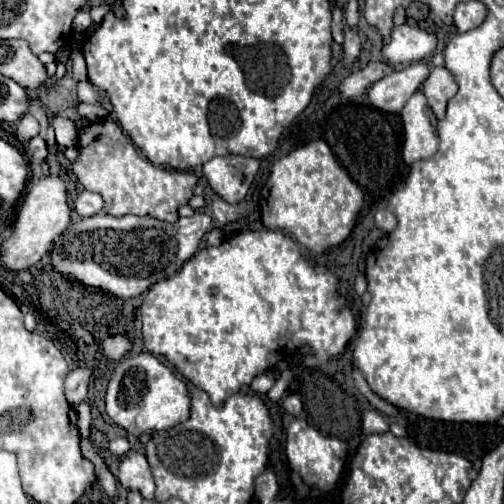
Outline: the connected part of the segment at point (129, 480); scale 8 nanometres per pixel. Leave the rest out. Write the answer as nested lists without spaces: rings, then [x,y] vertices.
[[[135,450],[127,452],[125,458],[121,460],[119,476],[117,478],[119,478],[119,482],[121,482],[121,486],[125,490],[137,488],[143,498],[153,500],[155,482],[153,482],[153,476],[151,476],[151,470],[149,470],[149,464],[147,464],[145,454],[135,452]]]

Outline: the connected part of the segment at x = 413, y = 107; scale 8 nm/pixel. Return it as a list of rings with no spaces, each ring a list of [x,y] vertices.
[[[417,90],[401,112],[405,124],[405,144],[403,144],[403,160],[413,164],[415,160],[427,160],[437,152],[437,118],[427,106],[427,100],[421,90]]]

